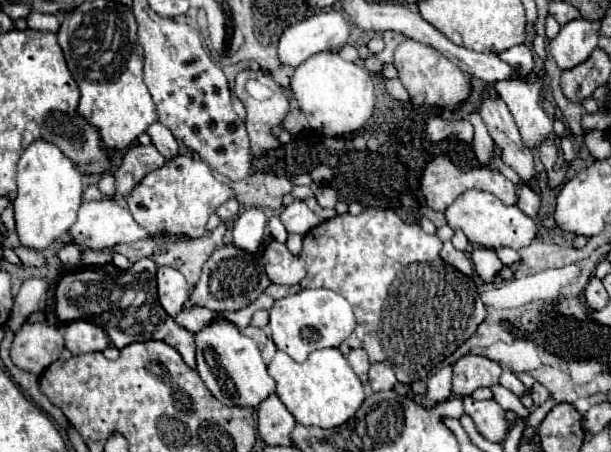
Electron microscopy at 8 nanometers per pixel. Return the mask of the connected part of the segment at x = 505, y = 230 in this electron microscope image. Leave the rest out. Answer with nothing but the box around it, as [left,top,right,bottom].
[445,190,537,250]

